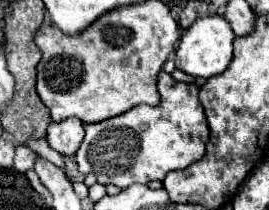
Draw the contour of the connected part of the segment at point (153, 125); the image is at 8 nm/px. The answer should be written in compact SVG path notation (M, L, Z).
M162 70L158 76L158 92L160 104L156 108L136 106L120 116L86 124L86 136L74 156L84 176L94 174L100 184L128 188L130 184L164 180L168 172L184 170L204 156L210 128L198 100L198 86L176 82Z

